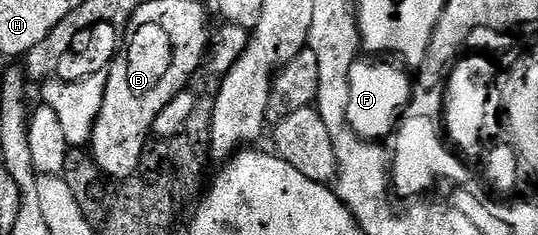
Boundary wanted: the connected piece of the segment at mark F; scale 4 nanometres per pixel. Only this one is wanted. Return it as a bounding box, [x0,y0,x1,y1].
[342,44,410,151]

